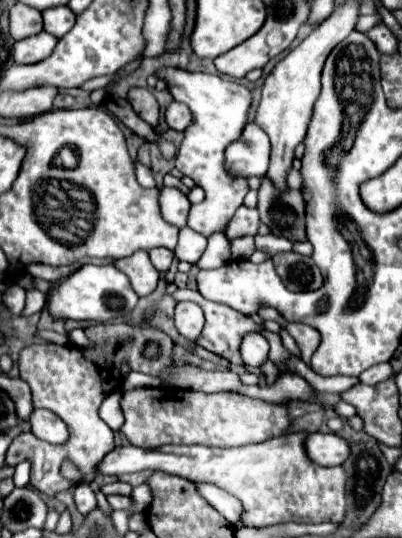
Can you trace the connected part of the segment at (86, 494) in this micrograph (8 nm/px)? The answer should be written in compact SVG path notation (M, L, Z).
M84 482L78 484L76 492L74 492L74 500L76 500L80 514L88 514L90 510L96 508L96 496L94 496L94 490L90 488L90 484L84 484Z

